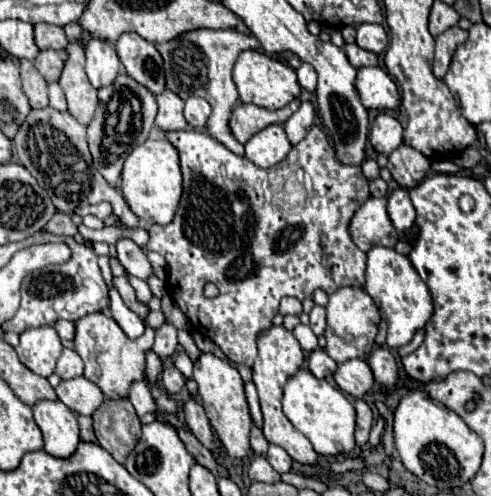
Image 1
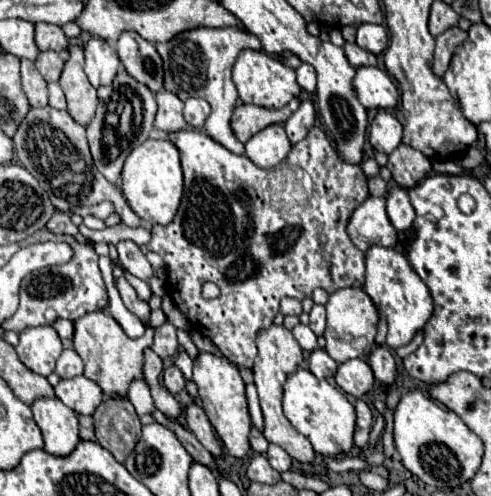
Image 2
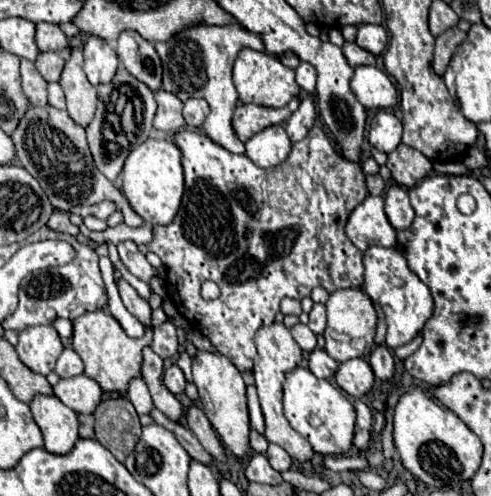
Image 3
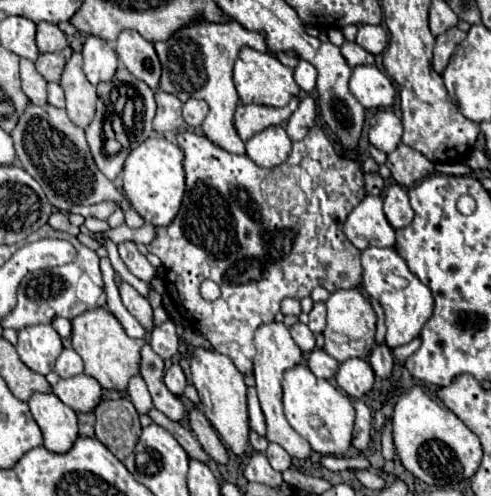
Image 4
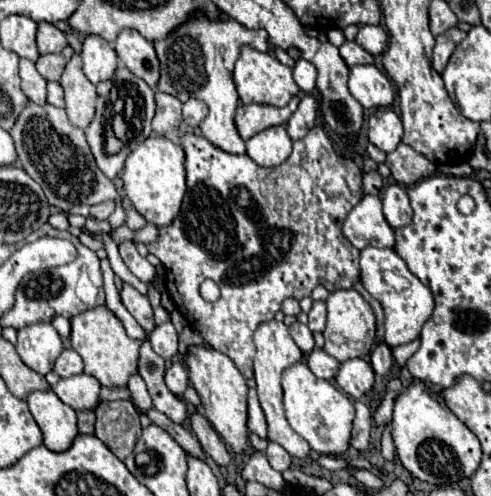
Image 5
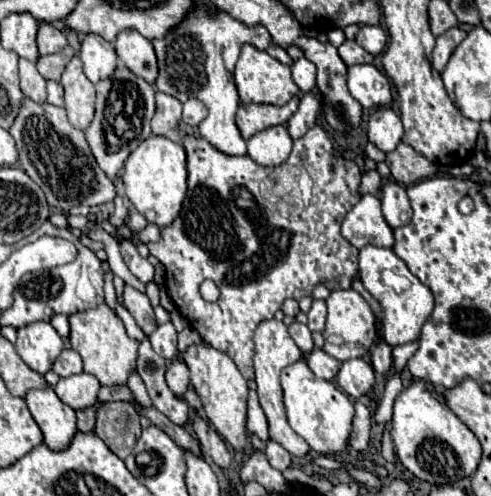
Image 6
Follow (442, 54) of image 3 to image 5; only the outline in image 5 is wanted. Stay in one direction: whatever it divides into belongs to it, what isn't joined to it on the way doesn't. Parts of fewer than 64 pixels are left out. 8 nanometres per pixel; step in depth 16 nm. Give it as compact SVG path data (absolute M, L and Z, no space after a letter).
M450 28L444 34L440 34L436 38L436 46L434 46L434 58L432 58L432 68L436 72L442 72L452 56L452 52L456 50L456 44L462 42L466 38L466 32L462 32L460 28Z

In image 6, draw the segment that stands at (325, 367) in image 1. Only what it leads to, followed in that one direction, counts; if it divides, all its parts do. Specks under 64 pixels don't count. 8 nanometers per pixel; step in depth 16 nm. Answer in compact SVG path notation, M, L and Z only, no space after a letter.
M314 348L308 356L306 356L306 362L310 366L310 370L318 376L318 378L324 378L324 380L334 380L338 370L340 370L340 362L334 360L332 356L328 356L324 350L320 348Z

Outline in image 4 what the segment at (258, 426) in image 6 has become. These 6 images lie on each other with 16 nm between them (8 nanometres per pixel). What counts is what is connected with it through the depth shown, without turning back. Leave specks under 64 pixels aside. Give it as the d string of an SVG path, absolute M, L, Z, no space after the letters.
M256 388L248 390L248 426L250 426L250 430L258 432L260 436L266 436L266 422L264 422L262 408L258 404Z

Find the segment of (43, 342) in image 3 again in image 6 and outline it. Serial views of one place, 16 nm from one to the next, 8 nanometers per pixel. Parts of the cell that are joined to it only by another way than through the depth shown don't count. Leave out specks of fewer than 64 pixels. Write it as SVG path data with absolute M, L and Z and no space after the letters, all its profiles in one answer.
M32 322L18 328L16 352L32 370L46 374L62 352L62 338L50 322Z

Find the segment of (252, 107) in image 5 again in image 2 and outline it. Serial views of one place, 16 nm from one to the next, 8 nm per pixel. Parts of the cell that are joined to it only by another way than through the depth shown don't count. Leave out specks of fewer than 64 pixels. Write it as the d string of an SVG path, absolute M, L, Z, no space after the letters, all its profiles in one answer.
M294 98L288 106L278 110L256 106L256 104L238 104L232 116L232 130L240 142L246 142L266 126L286 122L290 114L298 108L298 104L300 104L298 98Z

